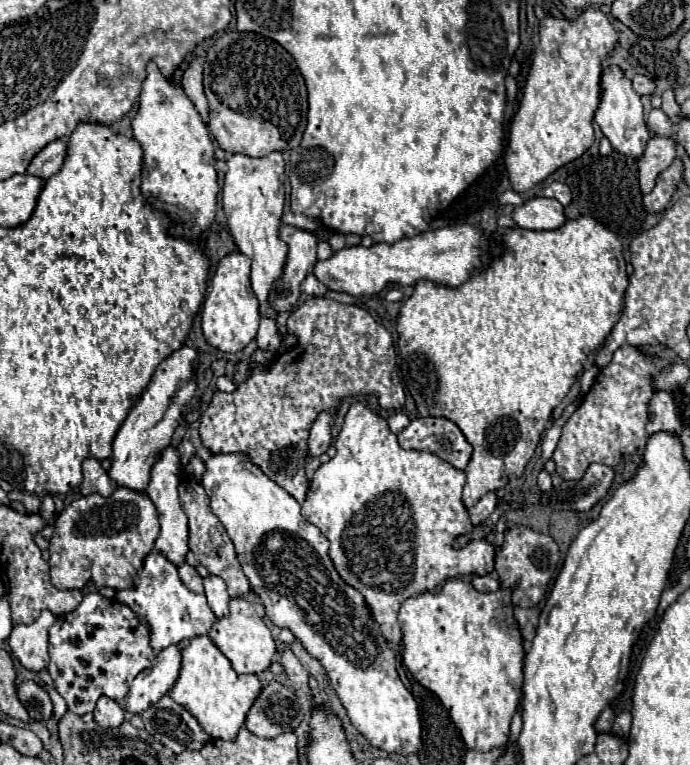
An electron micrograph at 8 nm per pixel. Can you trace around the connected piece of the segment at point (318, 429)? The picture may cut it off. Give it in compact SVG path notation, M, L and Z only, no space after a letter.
M321 413L311 427L311 435L307 441L307 451L311 457L319 457L331 445L331 427L335 423L337 413Z

